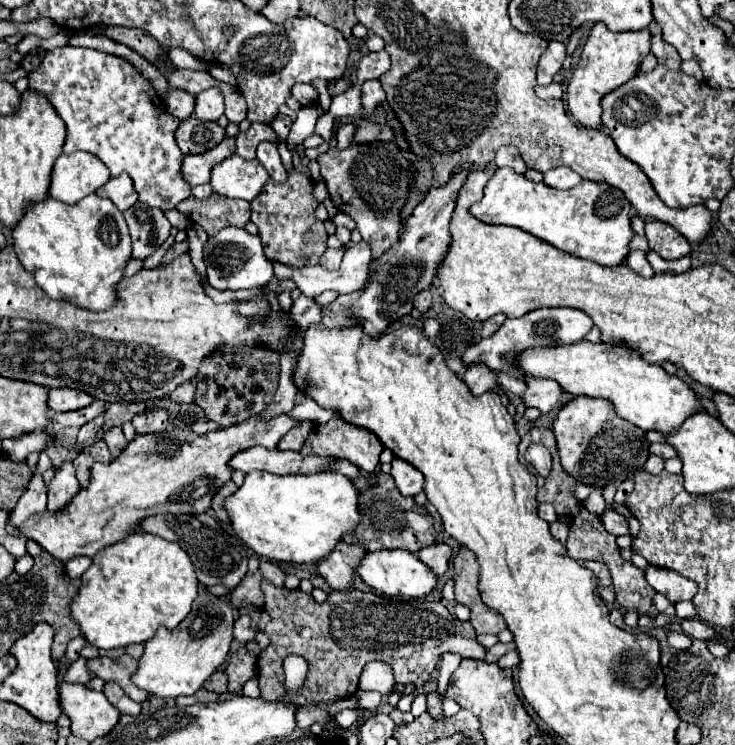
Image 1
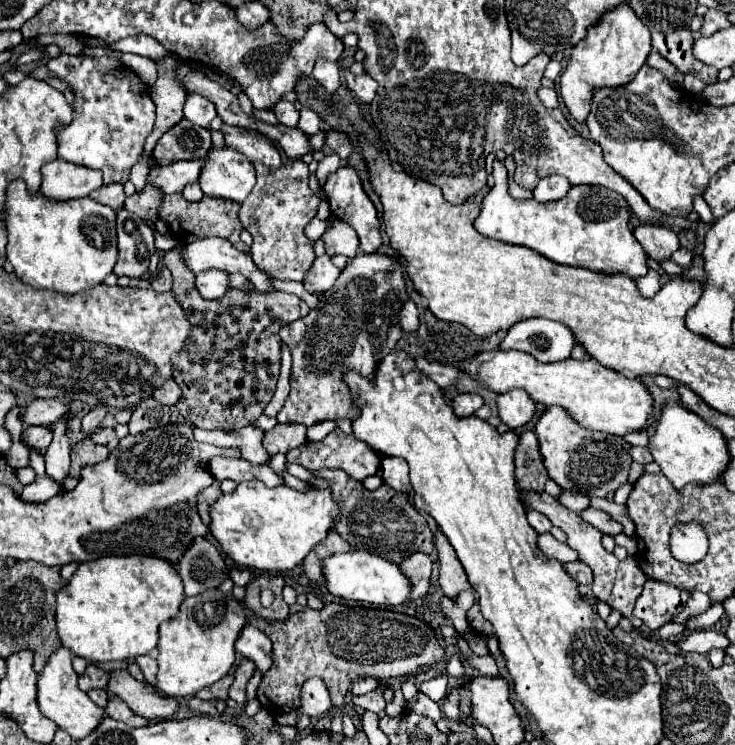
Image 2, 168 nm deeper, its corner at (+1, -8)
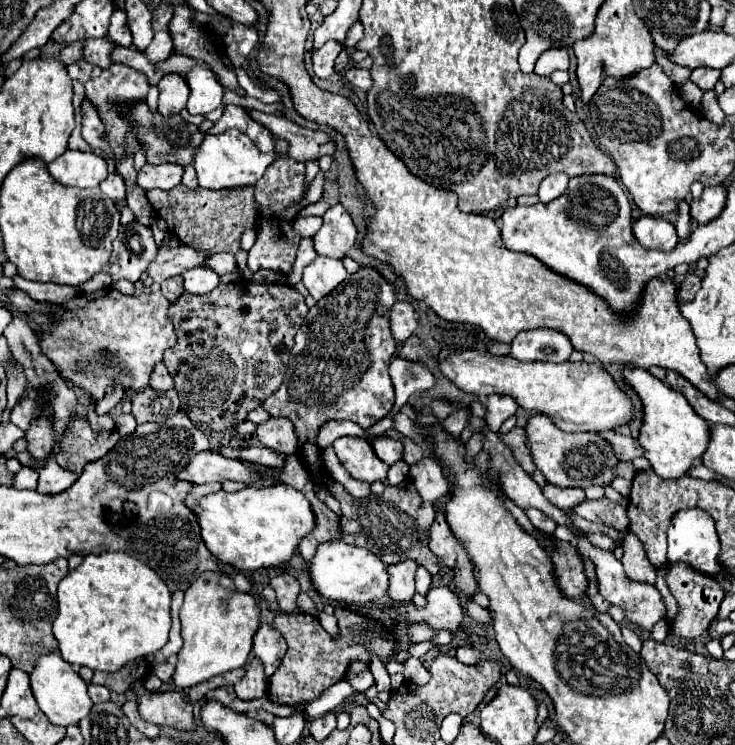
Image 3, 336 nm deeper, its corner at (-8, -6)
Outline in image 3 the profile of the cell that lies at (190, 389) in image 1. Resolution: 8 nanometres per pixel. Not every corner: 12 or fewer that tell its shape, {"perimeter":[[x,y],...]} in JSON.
{"perimeter":[[162,362],[152,370],[150,388],[170,390],[174,380]]}

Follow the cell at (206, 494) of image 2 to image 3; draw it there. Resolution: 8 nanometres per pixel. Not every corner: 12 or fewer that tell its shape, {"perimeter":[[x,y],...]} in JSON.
{"perimeter":[[220,484],[194,486],[186,494],[186,506],[194,506],[202,496],[218,492]]}

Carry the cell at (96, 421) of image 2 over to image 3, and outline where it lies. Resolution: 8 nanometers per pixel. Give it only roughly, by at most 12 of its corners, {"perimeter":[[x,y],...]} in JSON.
{"perimeter":[[110,386],[96,402],[98,414],[110,410],[122,400],[124,390]]}

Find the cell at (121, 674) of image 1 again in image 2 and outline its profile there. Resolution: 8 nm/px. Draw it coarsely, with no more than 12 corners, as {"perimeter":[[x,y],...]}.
{"perimeter":[[127,670],[109,674],[107,690],[147,720],[171,718],[175,698],[157,694]]}

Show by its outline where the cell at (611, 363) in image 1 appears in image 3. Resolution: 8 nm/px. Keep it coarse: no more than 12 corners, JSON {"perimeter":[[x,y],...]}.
{"perimeter":[[440,360],[474,396],[512,396],[564,432],[614,430],[630,398],[598,362]]}

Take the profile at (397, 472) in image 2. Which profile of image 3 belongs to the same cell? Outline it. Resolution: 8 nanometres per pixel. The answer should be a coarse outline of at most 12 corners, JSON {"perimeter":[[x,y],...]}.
{"perimeter":[[392,436],[372,440],[376,456],[390,466],[402,458],[402,442]]}

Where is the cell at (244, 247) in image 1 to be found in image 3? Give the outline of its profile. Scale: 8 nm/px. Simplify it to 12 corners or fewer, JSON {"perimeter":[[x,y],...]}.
{"perimeter":[[208,268],[186,270],[182,286],[190,294],[206,294],[220,284]]}

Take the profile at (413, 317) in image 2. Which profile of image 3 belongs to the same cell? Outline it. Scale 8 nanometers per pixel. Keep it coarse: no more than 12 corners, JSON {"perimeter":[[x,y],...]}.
{"perimeter":[[410,302],[392,306],[390,322],[396,342],[404,342],[418,328]]}

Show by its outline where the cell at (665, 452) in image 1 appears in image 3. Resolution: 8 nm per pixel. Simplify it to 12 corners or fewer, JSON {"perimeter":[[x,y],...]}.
{"perimeter":[[614,430],[598,434],[610,442],[618,460],[632,460],[642,454],[632,436]]}

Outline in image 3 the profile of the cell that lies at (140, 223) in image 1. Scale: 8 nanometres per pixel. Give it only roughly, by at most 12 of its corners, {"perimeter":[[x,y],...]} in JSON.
{"perimeter":[[132,222],[112,242],[104,272],[112,280],[144,274],[156,244],[150,228]]}

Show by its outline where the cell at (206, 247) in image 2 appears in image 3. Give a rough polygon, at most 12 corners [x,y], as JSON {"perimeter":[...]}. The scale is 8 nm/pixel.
{"perimeter":[[162,246],[146,274],[164,282],[202,266],[206,254],[190,246]]}

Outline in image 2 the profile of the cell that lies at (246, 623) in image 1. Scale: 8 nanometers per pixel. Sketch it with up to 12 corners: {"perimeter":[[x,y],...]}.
{"perimeter":[[245,626],[235,642],[237,652],[261,672],[271,666],[271,640]]}

